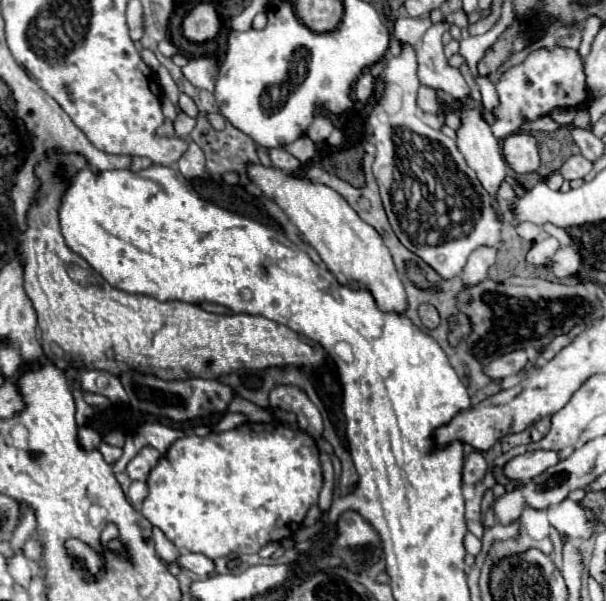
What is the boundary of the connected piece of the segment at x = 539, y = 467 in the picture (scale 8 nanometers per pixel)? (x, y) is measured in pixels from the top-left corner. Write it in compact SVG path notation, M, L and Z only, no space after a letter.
M533 450L533 452L525 452L523 456L517 456L511 462L507 462L503 472L511 480L527 482L527 480L539 476L543 470L555 466L559 460L561 460L559 452L553 452L553 450Z

